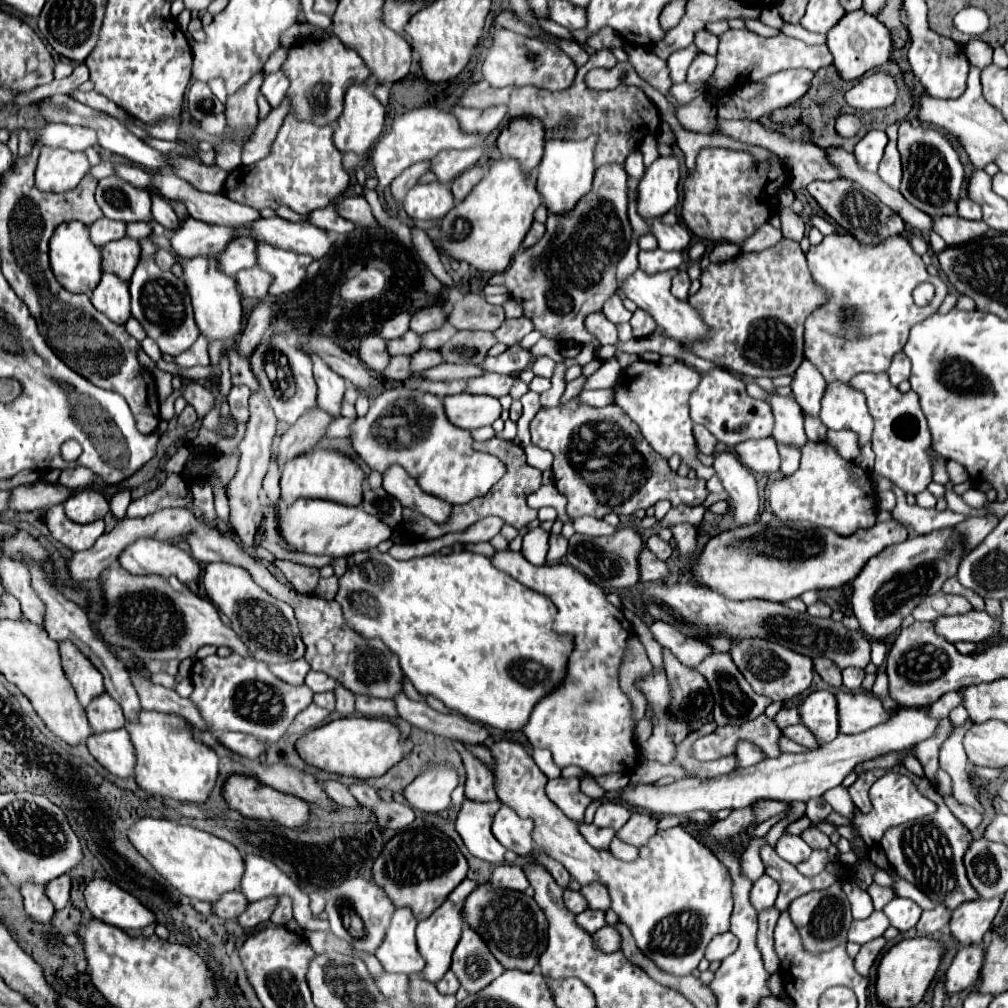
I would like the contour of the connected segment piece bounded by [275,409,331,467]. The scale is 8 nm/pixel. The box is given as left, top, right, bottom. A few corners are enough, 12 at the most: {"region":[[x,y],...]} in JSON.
{"region":[[321,409],[305,413],[283,433],[275,459],[309,453],[331,417]]}

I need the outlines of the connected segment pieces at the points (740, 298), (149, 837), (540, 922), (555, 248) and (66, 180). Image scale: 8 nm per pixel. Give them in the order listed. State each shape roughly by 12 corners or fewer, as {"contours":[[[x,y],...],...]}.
{"contours":[[[793,239],[711,263],[689,297],[693,351],[793,375],[827,301]],[[145,817],[135,849],[175,889],[217,901],[243,877],[227,841]],[[485,883],[467,925],[505,969],[533,971],[547,947],[535,899]],[[599,167],[577,207],[489,285],[555,343],[617,291],[633,237],[627,173]],[[43,147],[37,187],[73,189],[91,165],[85,153]]]}

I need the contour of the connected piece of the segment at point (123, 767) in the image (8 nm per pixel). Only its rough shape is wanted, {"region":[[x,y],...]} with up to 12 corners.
{"region":[[125,729],[93,733],[89,753],[117,777],[131,777],[135,747]]}

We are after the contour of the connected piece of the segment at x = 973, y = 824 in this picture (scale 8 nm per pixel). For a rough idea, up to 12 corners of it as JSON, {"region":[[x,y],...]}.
{"region":[[947,797],[947,807],[969,831],[981,825],[975,809],[961,805],[955,797]]}

